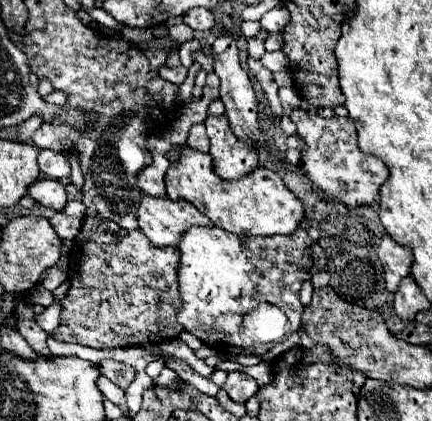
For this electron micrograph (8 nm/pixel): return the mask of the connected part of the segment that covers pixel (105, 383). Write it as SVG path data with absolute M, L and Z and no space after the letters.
M100 377L98 381L96 381L96 385L98 385L98 389L100 389L100 393L106 397L106 399L110 399L112 403L116 403L116 405L124 405L126 403L126 399L124 399L124 391L118 387L118 385L114 385L112 381L108 381L108 377Z

